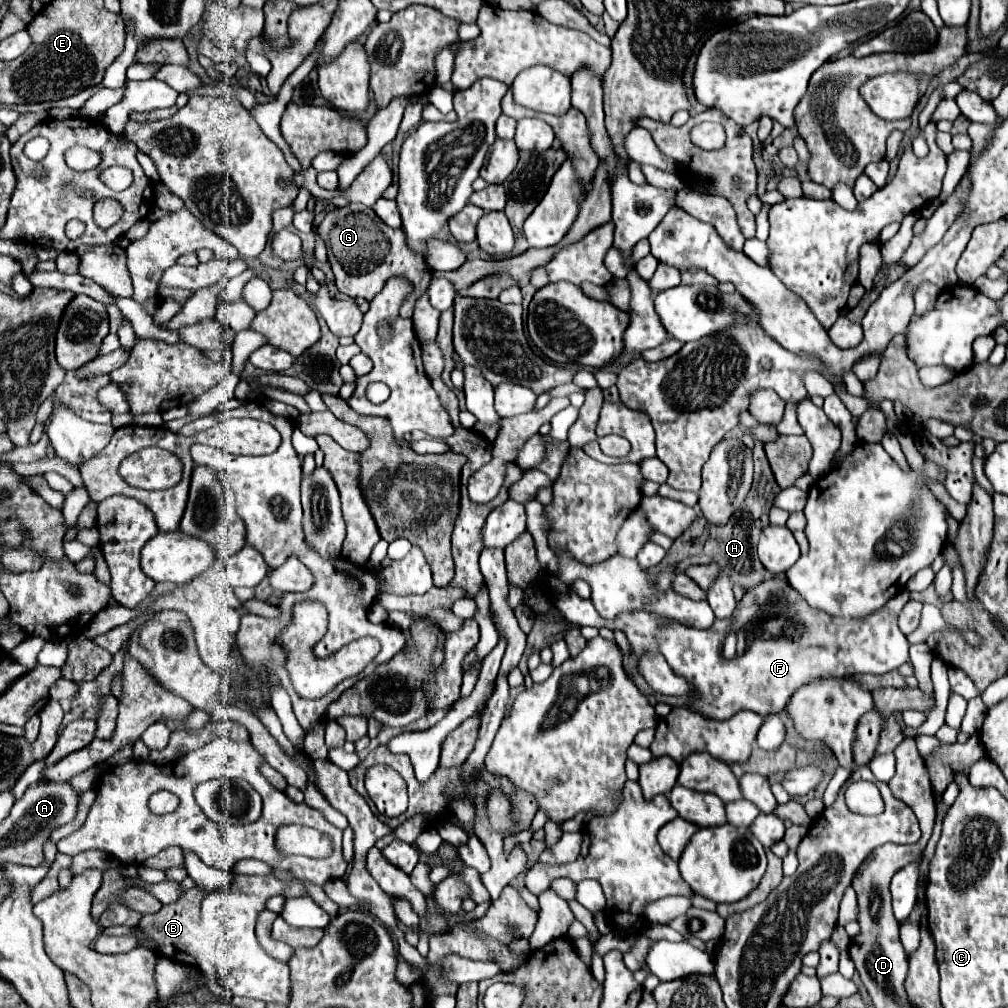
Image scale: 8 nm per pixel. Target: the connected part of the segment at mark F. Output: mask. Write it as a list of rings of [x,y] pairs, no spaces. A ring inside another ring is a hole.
[[[773,577],[773,579],[769,579],[769,581],[765,581],[765,583],[761,583],[761,585],[757,585],[753,591],[747,591],[745,595],[743,595],[743,599],[737,603],[737,607],[735,607],[735,611],[733,611],[733,615],[731,615],[731,619],[717,619],[709,629],[693,629],[693,627],[687,627],[687,625],[679,625],[677,621],[667,621],[667,619],[663,619],[663,617],[659,617],[659,615],[655,615],[655,613],[647,613],[647,611],[633,611],[633,613],[623,613],[623,615],[617,615],[615,619],[611,619],[611,621],[607,621],[605,623],[605,619],[595,611],[595,607],[593,607],[593,603],[591,603],[591,599],[581,599],[579,595],[575,595],[573,591],[571,593],[567,593],[567,595],[555,595],[555,599],[553,599],[553,603],[555,603],[555,607],[563,613],[563,617],[567,617],[567,621],[569,623],[573,623],[573,625],[593,625],[593,627],[611,627],[611,629],[621,629],[621,631],[625,631],[627,633],[627,637],[629,637],[629,641],[631,641],[631,652],[628,655],[623,655],[623,667],[629,678],[635,678],[637,681],[637,687],[643,693],[645,687],[647,687],[647,683],[645,683],[645,679],[641,677],[641,675],[635,675],[635,672],[638,673],[638,663],[639,657],[641,657],[641,653],[645,653],[645,651],[659,651],[659,653],[663,653],[665,655],[665,659],[667,659],[667,663],[671,665],[671,669],[675,671],[675,673],[679,673],[679,675],[683,675],[687,681],[691,681],[697,689],[699,689],[699,693],[701,693],[701,697],[697,697],[697,699],[689,699],[689,697],[670,697],[663,696],[660,694],[655,694],[655,698],[658,702],[664,702],[669,704],[670,706],[686,706],[691,707],[693,711],[697,711],[697,713],[701,713],[703,717],[707,717],[707,719],[729,719],[729,717],[733,717],[735,713],[739,713],[739,711],[743,711],[743,709],[747,709],[747,711],[755,711],[757,715],[763,715],[763,717],[767,717],[767,715],[771,715],[771,713],[781,713],[783,711],[783,707],[785,707],[785,703],[787,703],[787,699],[801,687],[801,685],[805,685],[809,679],[815,679],[815,677],[821,677],[821,675],[835,675],[835,677],[847,677],[847,675],[859,675],[859,673],[873,673],[873,675],[883,675],[883,673],[887,673],[887,671],[893,671],[893,669],[899,669],[903,663],[907,663],[909,661],[909,643],[907,643],[907,639],[905,639],[905,635],[899,631],[899,627],[897,627],[897,617],[899,617],[899,613],[901,613],[901,609],[903,609],[903,605],[909,601],[909,593],[901,593],[901,595],[897,595],[897,597],[893,597],[893,599],[889,599],[887,603],[885,603],[885,607],[883,609],[879,609],[875,615],[869,615],[869,617],[865,617],[865,619],[841,619],[841,617],[833,617],[833,615],[827,615],[825,611],[819,611],[819,609],[813,609],[813,607],[809,607],[807,603],[805,603],[805,599],[795,591],[795,589],[791,589],[791,585],[785,581],[785,579],[781,579],[781,577]],[[761,585],[773,585],[773,601],[777,601],[777,599],[785,599],[793,609],[795,609],[795,621],[797,621],[797,635],[795,635],[795,641],[793,639],[787,639],[787,637],[777,637],[777,639],[761,639],[761,637],[755,637],[755,641],[753,641],[753,645],[741,655],[741,657],[733,657],[733,659],[725,659],[723,657],[723,641],[725,641],[725,635],[729,633],[729,631],[739,631],[741,627],[745,627],[747,623],[749,623],[749,619],[747,619],[747,615],[759,615],[761,613],[761,605],[759,605],[759,601],[761,601],[761,595],[763,597],[767,597],[767,593],[761,593]]]

